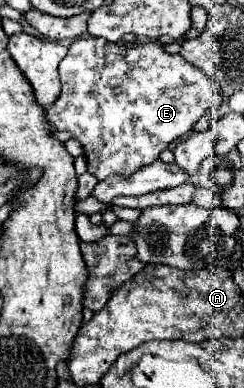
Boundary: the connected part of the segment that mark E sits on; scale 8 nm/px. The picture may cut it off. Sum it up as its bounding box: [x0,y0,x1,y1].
[47,38,223,180]

